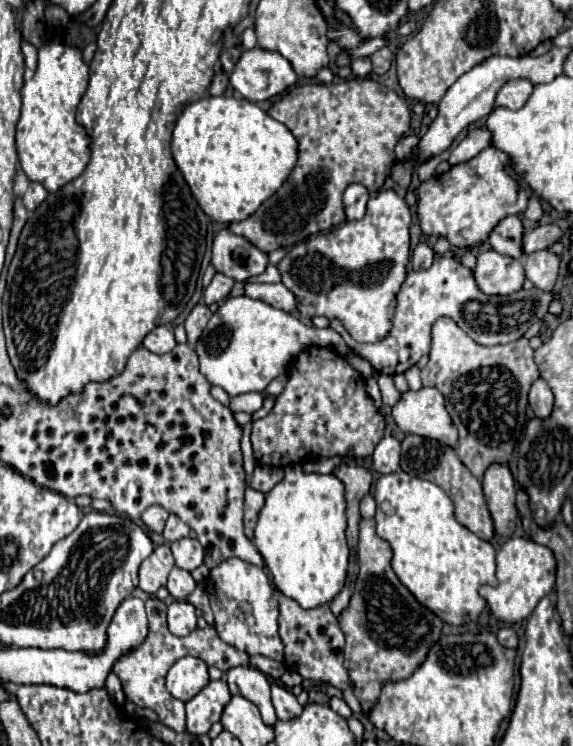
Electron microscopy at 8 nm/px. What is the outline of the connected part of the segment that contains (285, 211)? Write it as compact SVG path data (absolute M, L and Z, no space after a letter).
M353 78L341 84L299 84L275 100L269 108L269 116L283 122L299 142L299 160L279 192L275 192L253 216L233 222L231 232L247 238L263 252L277 248L291 248L309 236L329 230L345 222L341 196L345 188L353 182L363 184L369 192L379 192L391 166L395 164L395 144L409 130L409 108L403 98L399 98L387 86L371 78Z

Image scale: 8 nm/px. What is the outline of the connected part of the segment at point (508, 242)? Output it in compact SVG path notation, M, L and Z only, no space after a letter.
M507 216L493 228L493 232L489 236L489 244L499 254L507 254L511 258L521 258L525 254L521 248L523 232L525 230L523 230L519 216Z

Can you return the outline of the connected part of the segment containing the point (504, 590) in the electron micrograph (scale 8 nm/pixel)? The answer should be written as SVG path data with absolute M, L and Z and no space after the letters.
M509 538L497 552L499 586L497 588L483 586L479 594L487 600L495 618L511 624L521 622L535 610L535 606L543 596L549 596L553 592L555 570L557 570L557 560L547 546L537 544L531 538Z

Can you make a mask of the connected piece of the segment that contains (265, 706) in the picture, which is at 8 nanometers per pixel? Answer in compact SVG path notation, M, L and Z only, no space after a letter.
M233 666L225 672L225 680L229 684L231 694L239 694L251 700L259 708L265 724L271 724L271 726L275 724L277 716L271 704L271 692L269 692L271 684L263 672L251 666Z

